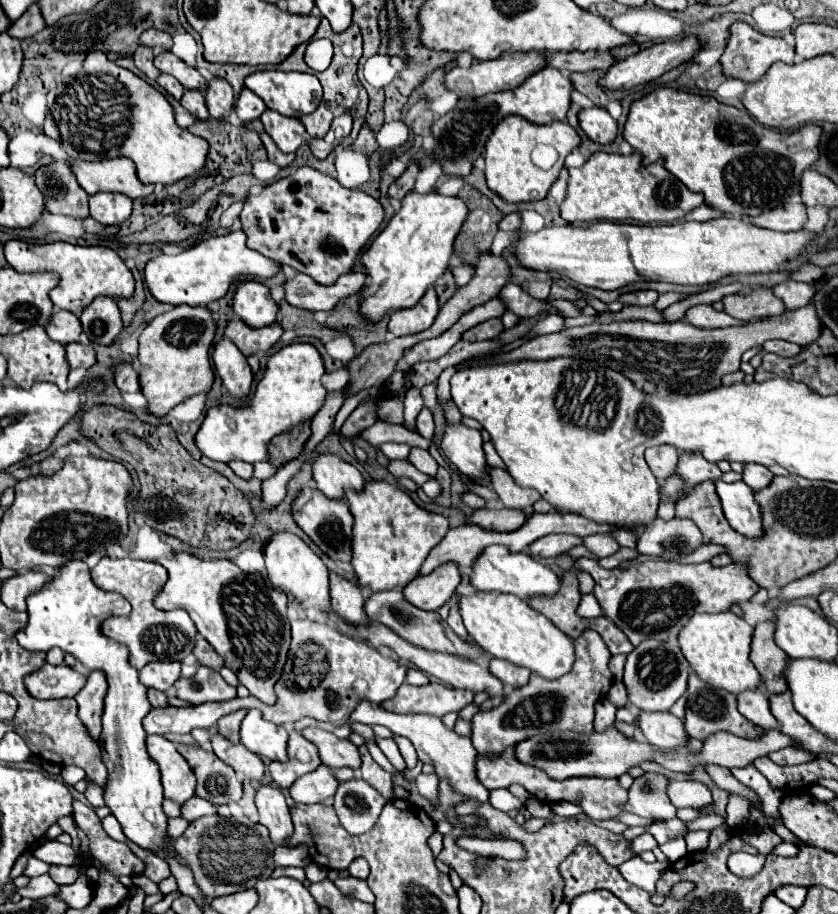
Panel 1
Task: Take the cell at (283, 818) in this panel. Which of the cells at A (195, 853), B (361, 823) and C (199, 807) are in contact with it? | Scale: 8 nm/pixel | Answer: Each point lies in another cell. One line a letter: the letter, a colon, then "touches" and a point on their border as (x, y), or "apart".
A: touches (268, 832)
B: apart
C: apart

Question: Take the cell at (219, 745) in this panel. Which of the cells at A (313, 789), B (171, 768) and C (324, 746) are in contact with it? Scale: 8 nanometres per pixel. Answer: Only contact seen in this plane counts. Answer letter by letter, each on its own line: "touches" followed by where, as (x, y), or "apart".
A: apart
B: apart
C: apart

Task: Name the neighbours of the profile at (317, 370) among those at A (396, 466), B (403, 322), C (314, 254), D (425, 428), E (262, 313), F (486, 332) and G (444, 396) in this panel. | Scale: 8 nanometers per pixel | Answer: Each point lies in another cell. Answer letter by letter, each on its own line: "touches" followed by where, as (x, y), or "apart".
A: apart
B: apart
C: apart
D: apart
E: apart
F: apart
G: apart

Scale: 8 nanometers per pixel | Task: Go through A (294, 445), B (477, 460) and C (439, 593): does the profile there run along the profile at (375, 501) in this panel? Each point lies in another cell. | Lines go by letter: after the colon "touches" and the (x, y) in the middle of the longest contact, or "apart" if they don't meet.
A: apart
B: apart
C: touches (409, 582)

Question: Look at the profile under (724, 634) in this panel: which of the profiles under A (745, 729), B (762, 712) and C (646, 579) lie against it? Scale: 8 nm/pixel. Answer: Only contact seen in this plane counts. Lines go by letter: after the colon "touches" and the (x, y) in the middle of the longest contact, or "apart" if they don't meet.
A: touches (712, 685)
B: touches (749, 690)
C: touches (699, 612)

